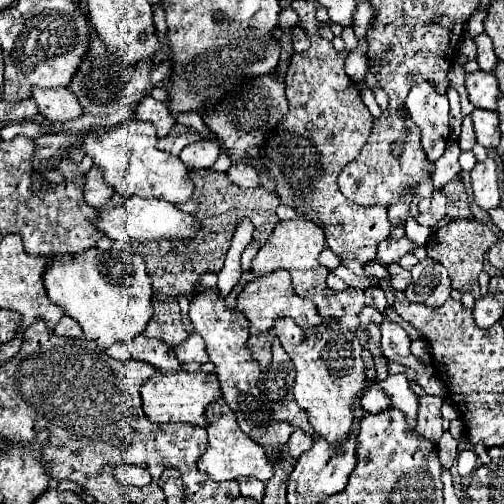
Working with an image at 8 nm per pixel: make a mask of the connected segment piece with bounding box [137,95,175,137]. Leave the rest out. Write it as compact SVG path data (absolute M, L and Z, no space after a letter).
M145 95L137 105L137 119L153 123L157 127L157 137L165 137L175 125L175 117L169 113L167 105L155 101L151 95Z

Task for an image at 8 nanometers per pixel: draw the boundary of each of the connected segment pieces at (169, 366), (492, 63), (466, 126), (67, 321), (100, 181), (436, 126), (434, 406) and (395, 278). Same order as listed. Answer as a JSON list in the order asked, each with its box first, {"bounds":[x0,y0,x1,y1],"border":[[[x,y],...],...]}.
[{"bounds":[105,335,179,371],"border":[[[143,335],[135,337],[127,343],[115,343],[105,349],[115,359],[139,359],[155,365],[159,371],[179,371],[179,363],[171,351],[171,347],[159,339],[147,339]]]},{"bounds":[475,33,499,71],"border":[[[481,33],[481,35],[475,39],[475,43],[477,43],[477,63],[479,63],[479,67],[481,67],[483,71],[493,71],[493,69],[497,67],[499,59],[497,59],[497,55],[495,55],[495,51],[493,51],[491,39],[489,39],[485,33]]]},{"bounds":[459,117,477,151],"border":[[[463,117],[463,125],[461,125],[461,135],[459,135],[459,147],[461,151],[471,151],[473,145],[477,143],[475,133],[473,133],[473,123],[469,117]]]},{"bounds":[55,315,83,339],"border":[[[67,315],[57,323],[55,333],[61,335],[61,337],[71,337],[71,339],[79,339],[79,337],[83,337],[81,327],[79,327],[71,317],[67,317]]]},{"bounds":[85,167,115,209],"border":[[[91,167],[91,171],[85,175],[85,201],[87,205],[101,209],[105,203],[115,195],[115,189],[103,179],[103,173],[99,167]]]},{"bounds":[405,83,449,161],"border":[[[429,83],[411,87],[405,107],[413,123],[421,131],[421,145],[427,159],[437,161],[445,145],[449,143],[449,101],[447,95],[439,95]]]},{"bounds":[415,395,443,443],"border":[[[437,395],[419,397],[419,419],[417,419],[417,427],[415,427],[415,435],[419,439],[439,443],[443,434],[442,403],[443,399]]]},{"bounds":[387,263,411,291],"border":[[[399,263],[387,265],[387,271],[389,271],[389,283],[391,283],[391,287],[397,289],[397,291],[405,291],[407,285],[411,283],[411,273],[407,269],[403,269]]]}]

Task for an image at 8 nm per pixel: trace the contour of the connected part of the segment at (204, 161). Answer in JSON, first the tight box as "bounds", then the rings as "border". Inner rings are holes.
{"bounds":[179,141,221,169],"border":[[[195,141],[195,143],[187,145],[187,149],[181,151],[179,159],[193,169],[209,169],[217,161],[219,153],[221,153],[219,143],[215,143],[215,141]]]}

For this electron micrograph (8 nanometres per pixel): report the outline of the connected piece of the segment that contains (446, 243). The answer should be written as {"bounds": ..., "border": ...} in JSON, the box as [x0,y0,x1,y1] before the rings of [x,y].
{"bounds":[425,219,497,299],"border":[[[455,219],[451,223],[439,227],[437,231],[433,231],[425,249],[431,259],[439,261],[449,271],[453,287],[457,287],[459,291],[469,291],[477,299],[479,297],[477,277],[483,271],[485,253],[495,241],[497,241],[497,235],[485,223],[481,223],[477,219]]]}

